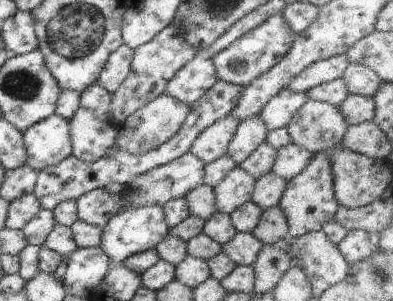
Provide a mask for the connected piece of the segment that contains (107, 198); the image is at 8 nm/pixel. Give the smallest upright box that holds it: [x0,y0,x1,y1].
[77,189,119,227]

